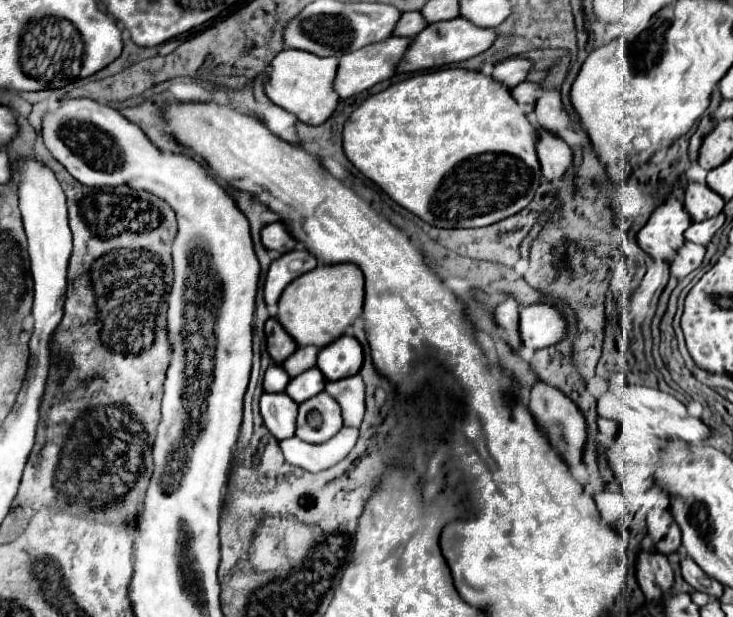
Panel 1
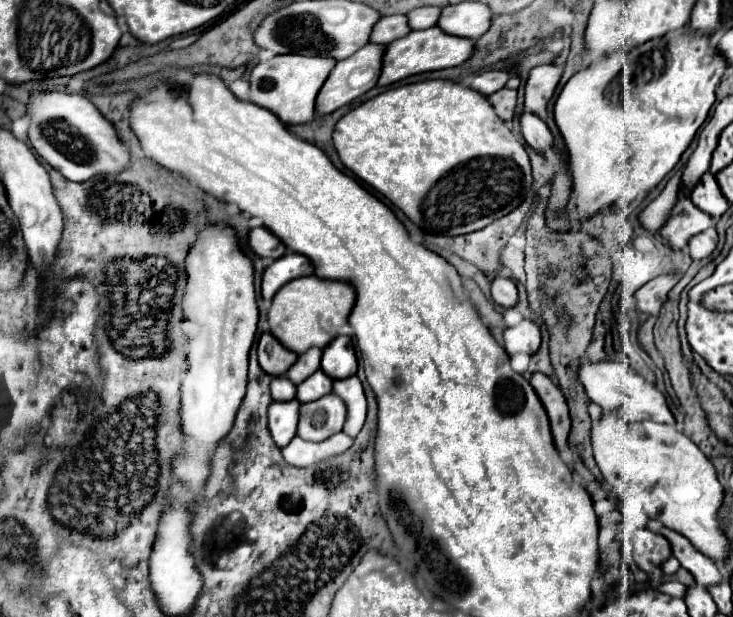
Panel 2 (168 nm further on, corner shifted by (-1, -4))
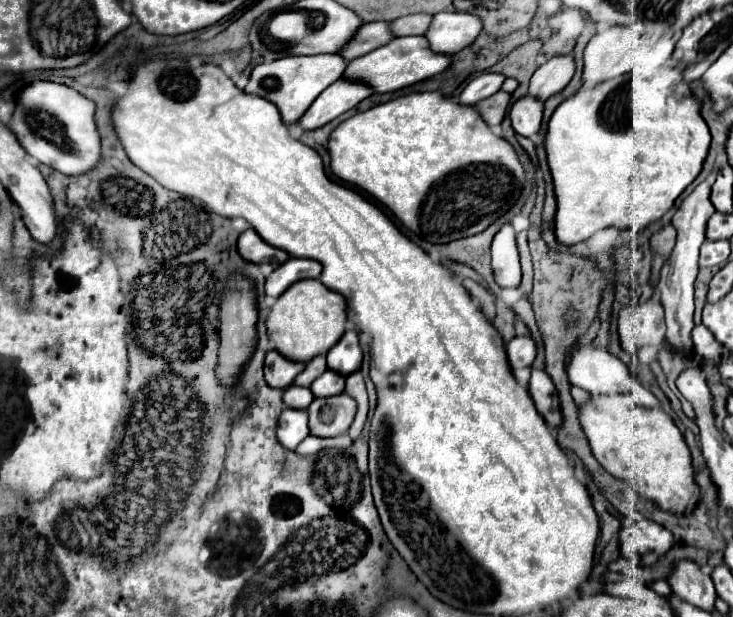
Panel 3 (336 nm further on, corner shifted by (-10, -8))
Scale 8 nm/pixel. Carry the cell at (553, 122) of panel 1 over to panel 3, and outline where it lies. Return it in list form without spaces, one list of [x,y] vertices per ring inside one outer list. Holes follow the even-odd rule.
[[[571,54],[553,56],[535,70],[529,84],[529,94],[545,102],[549,96],[561,92],[573,78],[573,74],[575,74],[575,62]]]

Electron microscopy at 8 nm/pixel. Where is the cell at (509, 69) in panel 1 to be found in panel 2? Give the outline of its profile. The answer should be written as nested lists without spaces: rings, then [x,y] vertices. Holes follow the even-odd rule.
[[[488,70],[488,72],[482,72],[474,78],[474,82],[470,84],[470,88],[490,96],[498,90],[502,90],[506,86],[506,82],[510,80],[510,74],[506,70]]]

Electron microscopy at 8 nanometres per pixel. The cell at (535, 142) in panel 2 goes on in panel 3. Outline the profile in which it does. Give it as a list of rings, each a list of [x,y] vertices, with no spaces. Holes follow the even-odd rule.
[[[523,96],[511,106],[511,126],[521,136],[533,136],[541,128],[541,116],[543,116],[543,102],[535,100],[533,96]]]

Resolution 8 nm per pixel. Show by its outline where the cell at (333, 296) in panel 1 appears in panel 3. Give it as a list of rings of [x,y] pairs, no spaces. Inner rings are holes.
[[[299,280],[271,306],[267,318],[267,336],[275,344],[275,350],[295,362],[309,362],[339,342],[345,332],[345,298],[333,290],[327,290],[319,280]]]

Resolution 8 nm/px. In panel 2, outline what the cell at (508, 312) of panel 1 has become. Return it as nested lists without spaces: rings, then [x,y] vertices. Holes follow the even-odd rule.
[[[498,274],[492,282],[492,298],[496,304],[504,306],[504,308],[514,308],[518,304],[518,292],[516,286],[510,278],[506,278],[506,274]]]

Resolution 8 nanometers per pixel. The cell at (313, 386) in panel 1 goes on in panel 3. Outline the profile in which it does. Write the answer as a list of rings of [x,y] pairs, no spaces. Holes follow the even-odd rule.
[[[323,372],[323,376],[319,376],[311,386],[311,392],[317,396],[317,398],[323,398],[323,396],[335,396],[339,392],[345,390],[345,376],[339,376],[337,372]]]

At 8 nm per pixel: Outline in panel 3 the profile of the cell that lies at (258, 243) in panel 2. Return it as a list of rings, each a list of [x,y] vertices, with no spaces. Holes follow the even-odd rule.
[[[245,230],[239,240],[237,240],[237,248],[239,254],[243,256],[243,260],[247,262],[255,262],[255,264],[263,264],[263,262],[277,262],[283,264],[289,254],[285,250],[279,250],[275,246],[269,246],[265,240],[261,240],[261,236],[255,230]]]

